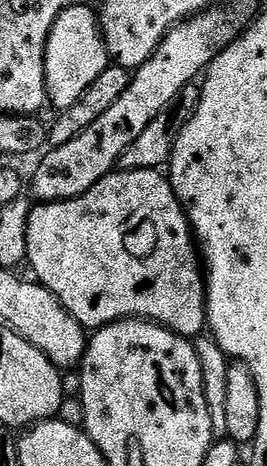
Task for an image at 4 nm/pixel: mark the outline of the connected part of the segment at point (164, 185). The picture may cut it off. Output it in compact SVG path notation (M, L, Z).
M113 170L98 181L86 194L74 197L73 200L57 200L55 202L40 202L31 209L26 233L27 259L26 264L32 267L31 275L44 287L49 288L62 302L62 306L86 330L105 328L115 320L150 320L160 324L179 336L196 338L205 331L208 322L208 294L206 291L206 276L202 271L202 260L198 255L198 245L192 235L188 216L176 197L171 179L160 170Z

